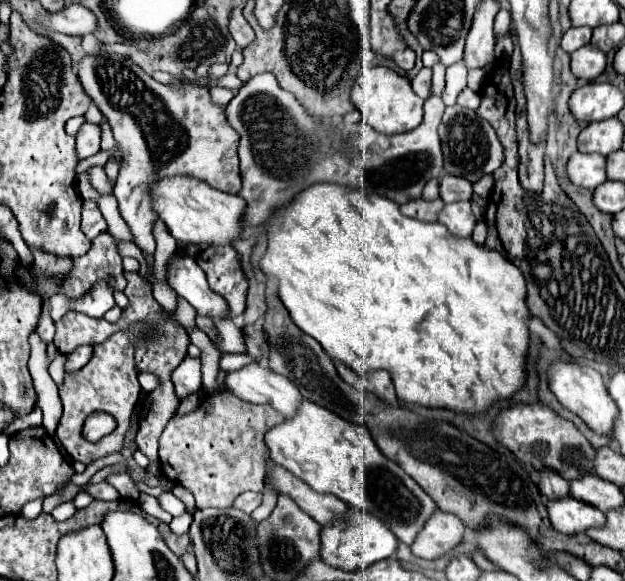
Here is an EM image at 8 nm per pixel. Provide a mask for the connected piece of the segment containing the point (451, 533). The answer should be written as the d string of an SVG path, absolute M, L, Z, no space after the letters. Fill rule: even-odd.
M434 512L422 532L416 536L412 544L412 554L426 560L436 560L456 548L464 538L466 526L462 520L450 512Z

